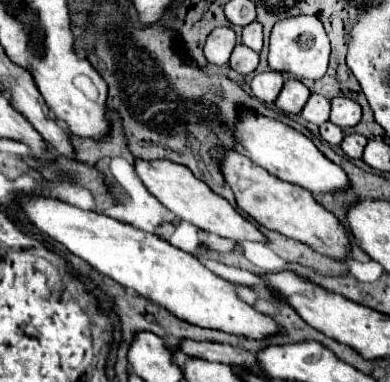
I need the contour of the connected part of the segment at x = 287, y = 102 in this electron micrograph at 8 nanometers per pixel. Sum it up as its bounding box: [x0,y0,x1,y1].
[274,78,310,116]

